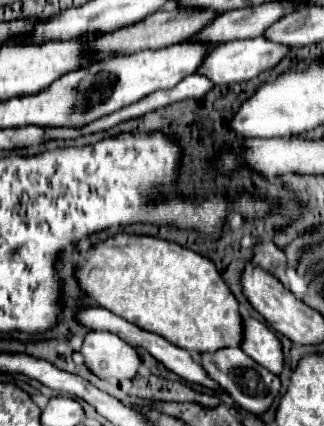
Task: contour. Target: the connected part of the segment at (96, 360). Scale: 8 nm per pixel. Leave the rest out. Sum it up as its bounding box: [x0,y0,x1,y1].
[82,332,142,384]

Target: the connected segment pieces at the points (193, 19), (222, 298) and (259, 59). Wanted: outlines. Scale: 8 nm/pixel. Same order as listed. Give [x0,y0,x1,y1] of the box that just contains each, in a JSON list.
[[94,6,218,58],[76,236,244,354],[198,36,292,86]]

